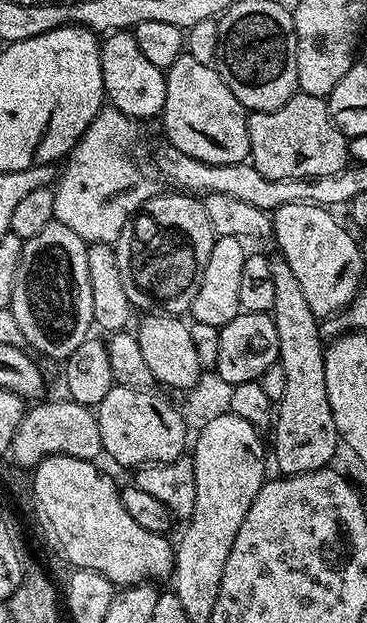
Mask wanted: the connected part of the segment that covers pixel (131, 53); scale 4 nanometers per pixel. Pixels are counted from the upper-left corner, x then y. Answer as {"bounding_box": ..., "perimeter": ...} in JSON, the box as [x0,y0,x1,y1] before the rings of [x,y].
{"bounding_box":[99,30,166,120],"perimeter":[[[117,30],[108,33],[102,39],[99,47],[101,56],[101,76],[103,77],[103,92],[106,101],[114,109],[125,116],[136,120],[143,118],[158,119],[163,113],[165,104],[165,80],[166,73],[157,68],[141,52],[141,44],[137,44],[134,33],[131,30]]]}

